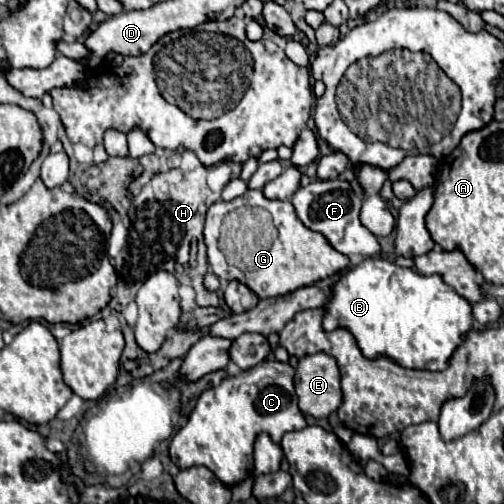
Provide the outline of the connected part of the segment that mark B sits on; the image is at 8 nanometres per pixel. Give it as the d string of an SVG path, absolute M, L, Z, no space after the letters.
M366 258L342 272L330 288L322 318L326 332L346 328L366 358L388 358L414 370L446 368L450 352L470 326L470 304L440 276L420 276L416 270L400 268L386 258Z

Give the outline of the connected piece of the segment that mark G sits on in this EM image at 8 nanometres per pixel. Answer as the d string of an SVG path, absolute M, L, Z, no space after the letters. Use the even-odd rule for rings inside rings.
M250 188L238 200L220 200L210 206L204 226L204 242L212 272L224 282L244 282L262 300L310 286L316 280L342 272L350 262L348 256L334 252L322 234L306 228L298 220L290 202L268 200L262 192Z

